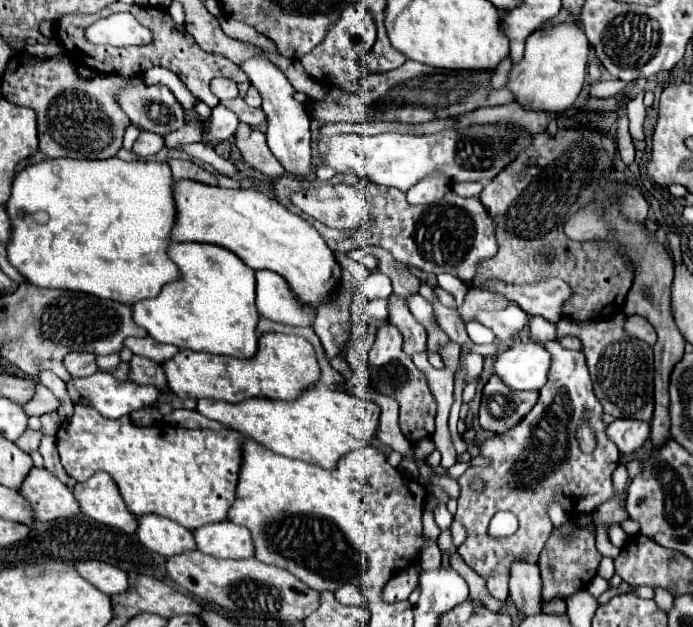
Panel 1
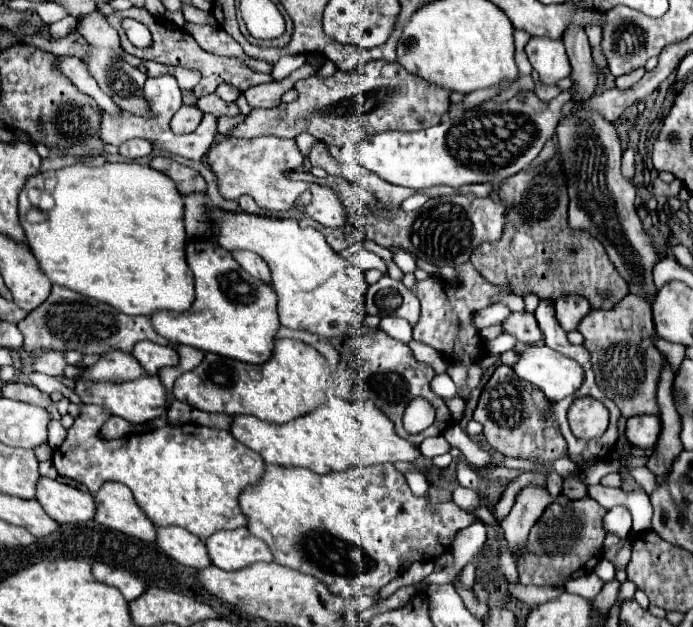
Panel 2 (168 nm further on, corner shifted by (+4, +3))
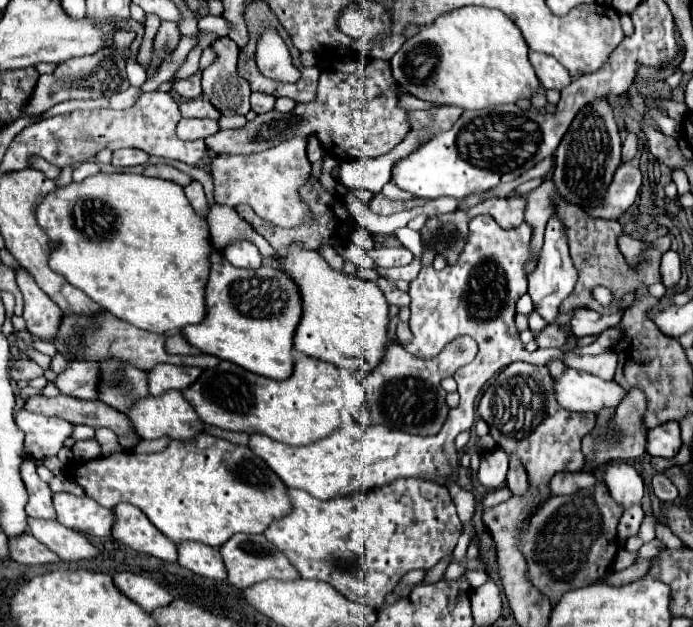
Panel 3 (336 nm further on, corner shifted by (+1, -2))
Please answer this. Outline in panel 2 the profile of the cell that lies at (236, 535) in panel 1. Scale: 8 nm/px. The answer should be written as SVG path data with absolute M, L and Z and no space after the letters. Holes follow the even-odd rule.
M248 528L236 530L220 530L206 540L212 564L234 572L246 568L254 562L272 562L272 550L256 536L250 534Z

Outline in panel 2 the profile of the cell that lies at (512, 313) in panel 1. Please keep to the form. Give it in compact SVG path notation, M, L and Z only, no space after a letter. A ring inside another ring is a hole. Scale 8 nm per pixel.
M512 312L504 322L504 328L508 334L514 334L522 344L538 344L542 342L542 334L540 328L536 324L534 314L530 312Z

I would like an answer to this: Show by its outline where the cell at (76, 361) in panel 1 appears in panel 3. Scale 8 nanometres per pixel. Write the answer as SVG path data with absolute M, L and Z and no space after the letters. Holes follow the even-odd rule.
M15 359L9 373L11 373L11 379L15 379L15 381L21 381L21 379L31 381L35 377L45 375L43 367L39 363L35 363L35 361L31 361L31 359Z

